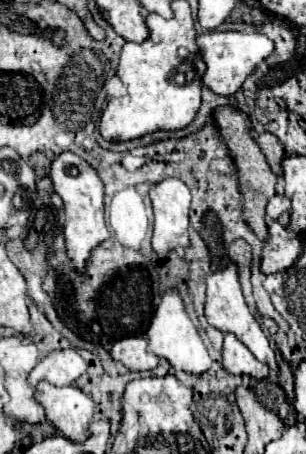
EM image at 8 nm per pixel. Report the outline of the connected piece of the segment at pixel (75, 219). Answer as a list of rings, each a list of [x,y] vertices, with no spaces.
[[[72,151],[60,153],[54,161],[52,161],[52,171],[50,171],[50,179],[54,185],[54,191],[62,197],[64,201],[64,235],[66,235],[66,249],[68,249],[68,257],[72,261],[72,267],[78,271],[84,271],[86,267],[86,259],[90,255],[90,251],[106,241],[110,237],[108,227],[104,223],[104,183],[100,181],[96,169],[92,165],[88,165],[82,157],[78,157]]]

